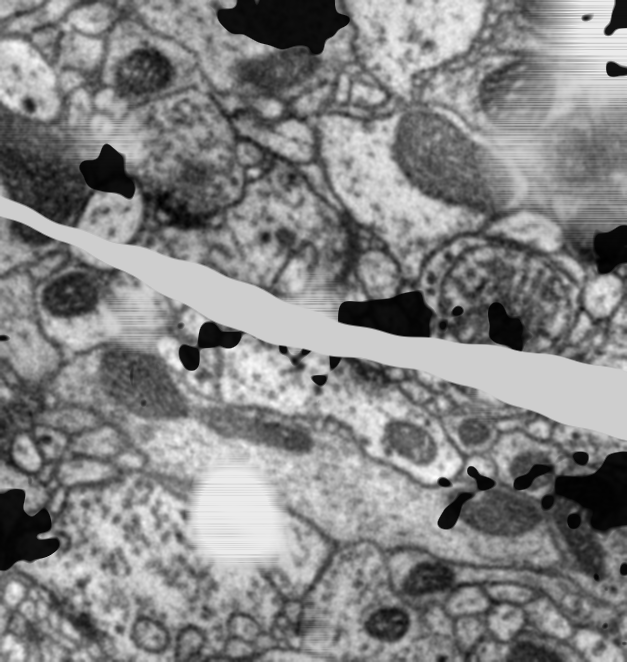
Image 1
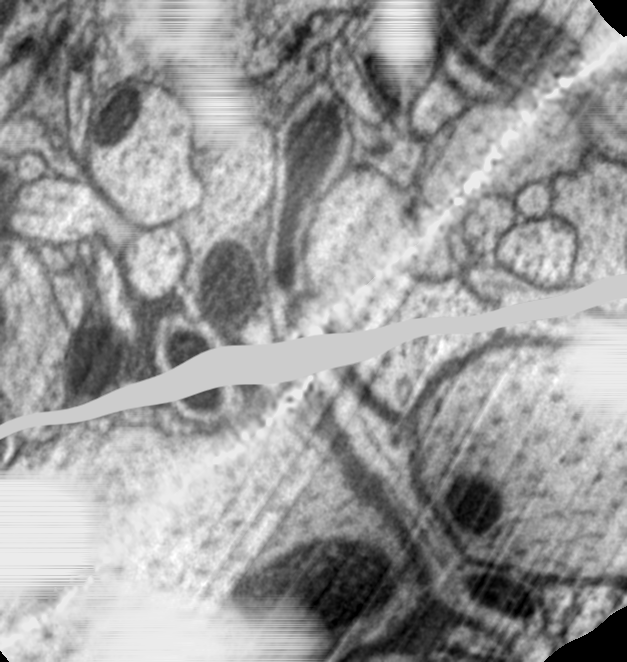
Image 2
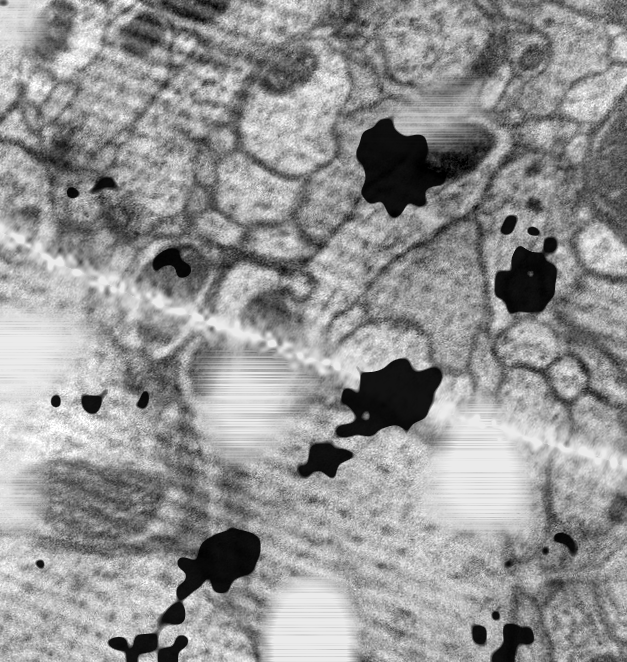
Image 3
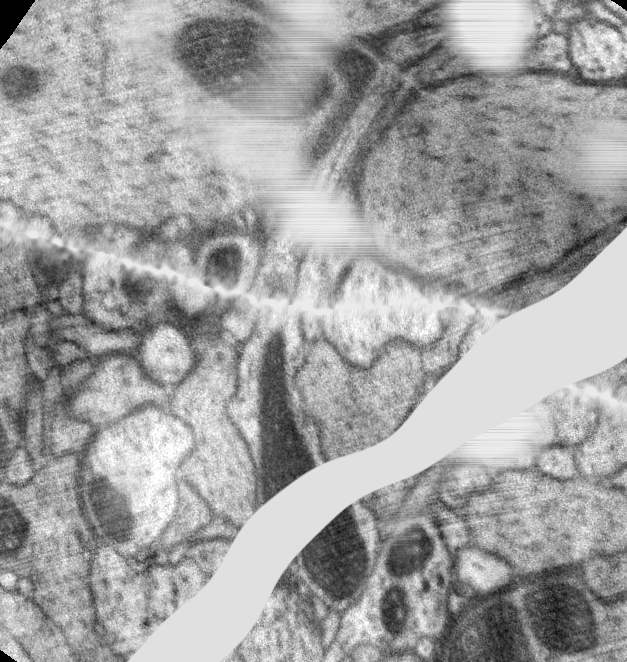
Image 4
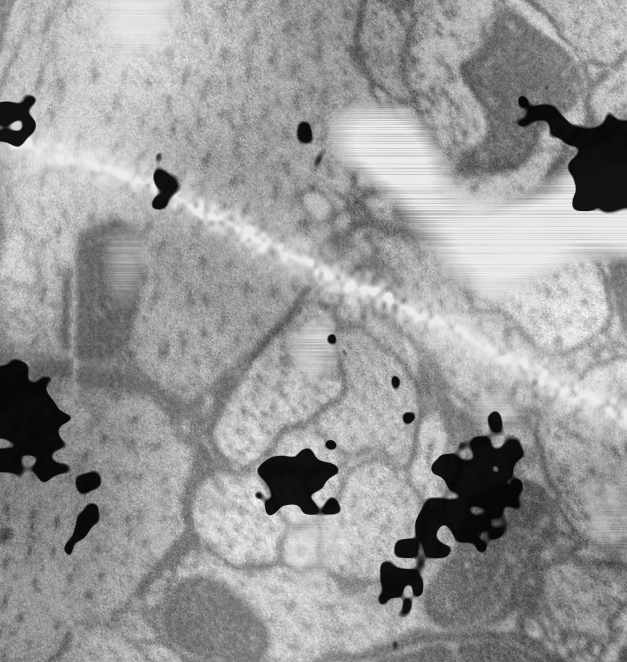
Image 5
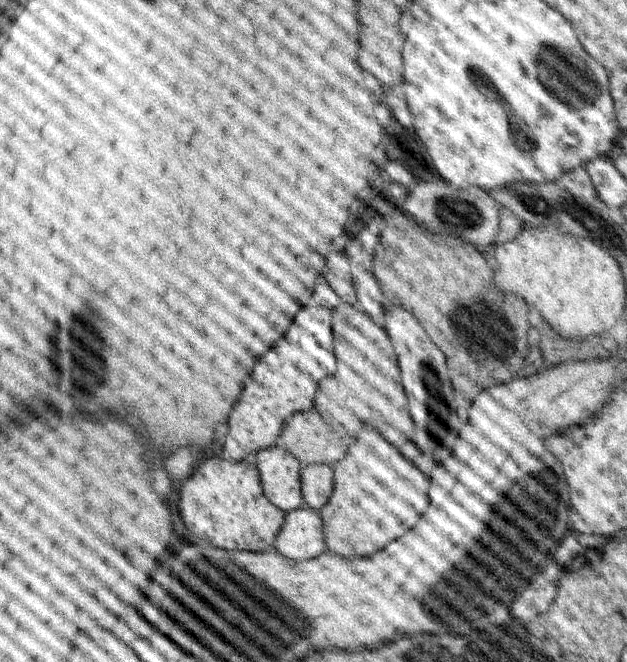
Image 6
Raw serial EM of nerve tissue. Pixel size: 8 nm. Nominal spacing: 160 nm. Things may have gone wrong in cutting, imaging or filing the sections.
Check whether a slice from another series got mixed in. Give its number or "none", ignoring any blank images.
1

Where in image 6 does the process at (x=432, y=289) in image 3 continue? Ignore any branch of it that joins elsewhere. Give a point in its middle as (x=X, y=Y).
(x=369, y=386)

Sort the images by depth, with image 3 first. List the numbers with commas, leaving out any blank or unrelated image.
3, 4, 2, 5, 6

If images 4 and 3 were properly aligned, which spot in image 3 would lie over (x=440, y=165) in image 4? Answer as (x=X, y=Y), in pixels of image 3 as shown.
(x=351, y=532)

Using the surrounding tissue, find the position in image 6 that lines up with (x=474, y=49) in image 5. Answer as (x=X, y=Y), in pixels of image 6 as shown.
(x=483, y=52)

